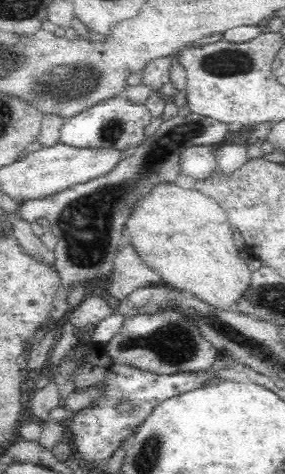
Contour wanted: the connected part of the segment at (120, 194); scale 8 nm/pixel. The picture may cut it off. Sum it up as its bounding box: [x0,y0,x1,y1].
[16,112,233,372]

